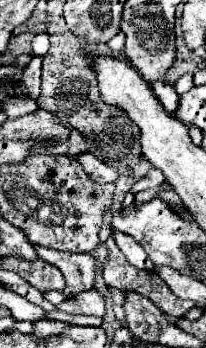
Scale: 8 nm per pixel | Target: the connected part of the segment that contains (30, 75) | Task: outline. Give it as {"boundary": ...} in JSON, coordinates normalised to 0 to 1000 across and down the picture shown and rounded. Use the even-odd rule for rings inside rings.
{"boundary":[[[165,161],[146,184],[117,195],[117,218],[107,218],[107,236],[136,253],[155,287],[184,287],[194,276],[194,190],[204,190],[204,167]]]}

